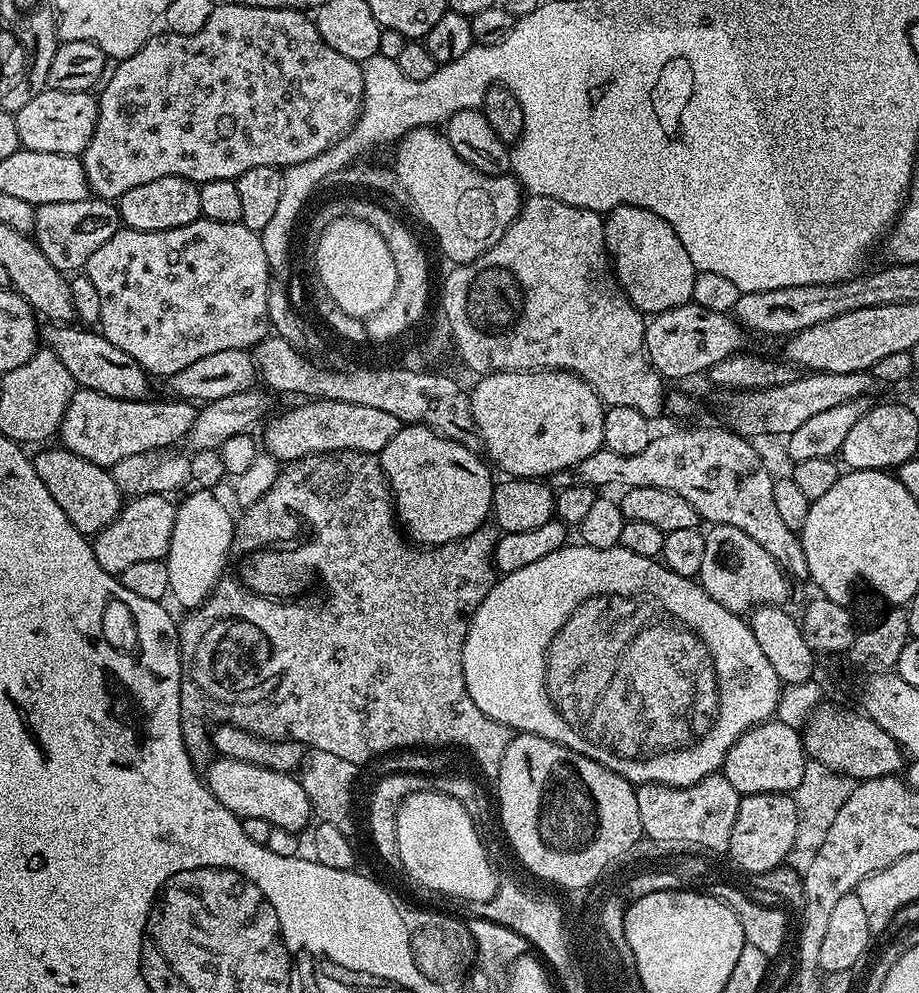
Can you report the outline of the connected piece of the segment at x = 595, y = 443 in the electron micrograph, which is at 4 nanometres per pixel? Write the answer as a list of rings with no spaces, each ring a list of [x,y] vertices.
[[[489,372],[475,381],[470,395],[483,451],[487,459],[509,477],[548,478],[553,472],[566,470],[582,462],[582,458],[590,458],[590,454],[604,447],[602,422],[606,406],[598,394],[594,394],[592,387],[573,372]]]

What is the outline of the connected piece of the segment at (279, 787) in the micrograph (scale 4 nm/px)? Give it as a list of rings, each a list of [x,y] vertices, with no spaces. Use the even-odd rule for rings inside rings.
[[[223,758],[214,760],[207,765],[206,783],[214,798],[218,798],[218,802],[222,802],[226,810],[241,818],[262,818],[265,822],[270,822],[273,828],[290,830],[297,834],[303,833],[304,827],[309,827],[308,819],[313,819],[314,816],[312,803],[310,798],[306,798],[306,790],[295,775],[266,770],[250,762]]]

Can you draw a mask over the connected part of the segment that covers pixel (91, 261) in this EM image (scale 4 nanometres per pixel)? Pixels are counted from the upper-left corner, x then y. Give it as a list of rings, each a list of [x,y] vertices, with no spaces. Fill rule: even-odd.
[[[203,218],[190,222],[186,226],[178,226],[174,230],[143,232],[121,226],[114,234],[114,238],[110,238],[110,242],[106,242],[101,248],[94,250],[94,254],[90,254],[86,265],[86,274],[90,278],[90,282],[94,282],[94,290],[98,290],[98,298],[102,302],[98,321],[99,331],[110,342],[114,342],[114,346],[118,346],[118,350],[126,350],[126,354],[130,354],[130,358],[134,358],[134,362],[141,364],[153,377],[161,376],[161,378],[178,374],[178,370],[190,366],[190,362],[196,361],[197,358],[206,358],[206,354],[215,354],[217,350],[255,349],[256,345],[270,332],[267,312],[267,306],[270,303],[270,297],[268,297],[270,296],[270,274],[268,271],[270,271],[270,265],[266,258],[266,250],[262,250],[259,232],[250,230],[241,223],[214,222]]]

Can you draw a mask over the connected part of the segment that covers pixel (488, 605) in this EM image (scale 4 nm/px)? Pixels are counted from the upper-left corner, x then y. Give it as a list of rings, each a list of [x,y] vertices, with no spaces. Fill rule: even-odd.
[[[583,542],[569,543],[565,547],[554,550],[554,554],[546,554],[546,558],[541,558],[541,560],[534,562],[530,566],[522,566],[522,570],[503,573],[497,579],[491,590],[486,594],[486,598],[482,598],[482,602],[476,607],[476,611],[472,613],[469,619],[468,633],[466,634],[466,642],[462,652],[462,670],[466,678],[466,690],[468,691],[468,696],[474,698],[474,706],[478,706],[478,710],[482,710],[482,714],[486,714],[494,722],[504,724],[517,733],[529,732],[535,736],[550,738],[562,746],[572,748],[578,754],[586,754],[594,762],[614,770],[614,774],[622,774],[622,778],[626,778],[634,785],[669,784],[675,788],[685,788],[694,782],[698,782],[704,776],[719,773],[724,767],[724,759],[730,750],[730,746],[734,746],[734,742],[743,732],[754,724],[763,724],[764,721],[773,719],[782,689],[778,674],[774,674],[774,666],[770,666],[770,661],[766,659],[766,654],[762,654],[762,649],[758,646],[758,638],[754,638],[752,628],[748,625],[747,619],[743,615],[726,610],[726,606],[714,602],[714,598],[710,598],[706,594],[704,587],[695,579],[674,574],[659,559],[642,558],[642,554],[630,554],[630,550],[619,546],[615,548],[592,548]]]

